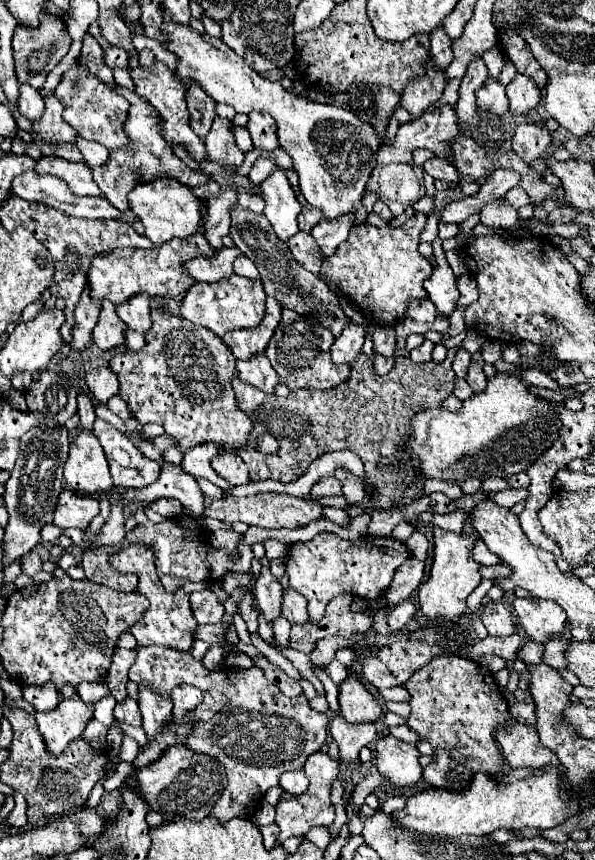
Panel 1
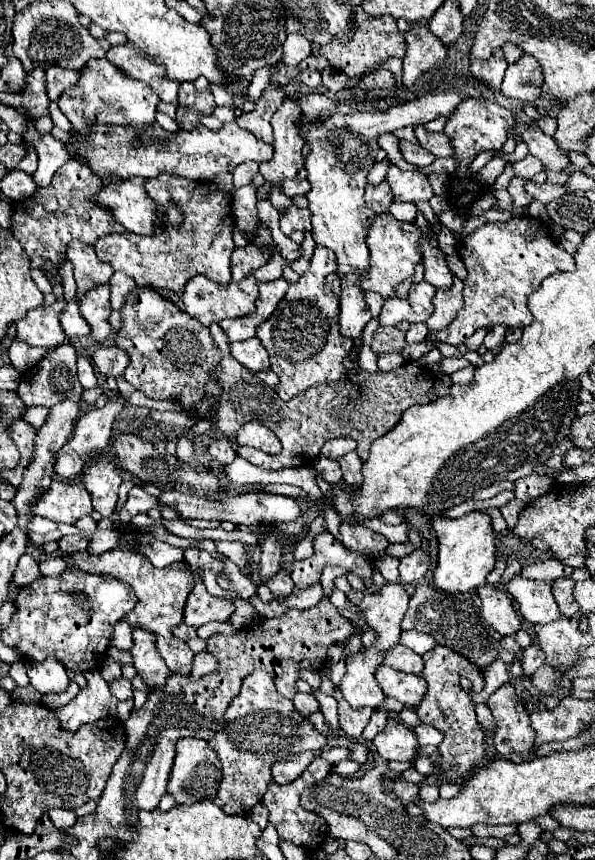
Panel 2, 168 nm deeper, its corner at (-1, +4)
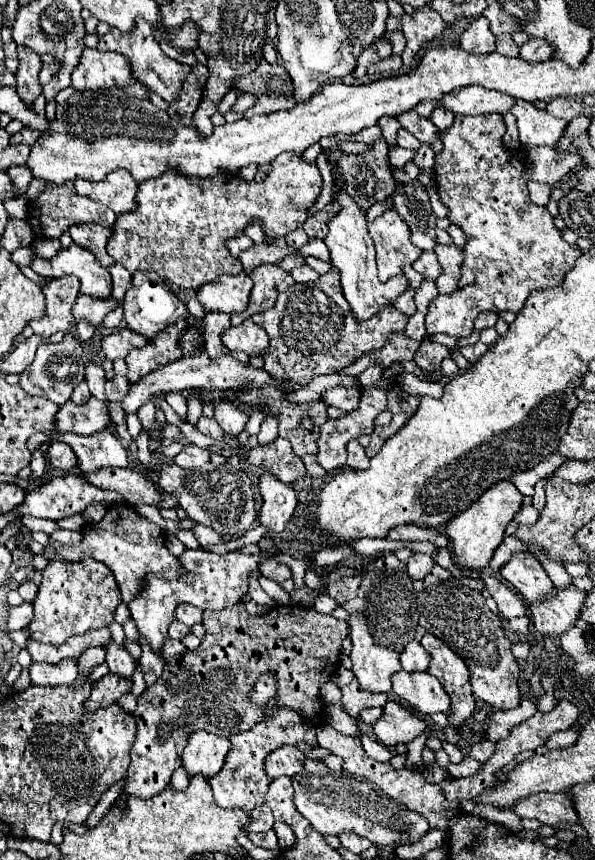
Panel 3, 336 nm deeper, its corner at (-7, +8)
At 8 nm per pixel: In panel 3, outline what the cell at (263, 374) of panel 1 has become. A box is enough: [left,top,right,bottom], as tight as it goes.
[222,319,268,357]

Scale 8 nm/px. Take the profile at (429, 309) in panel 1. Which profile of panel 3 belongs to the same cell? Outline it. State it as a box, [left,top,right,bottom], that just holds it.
[414,251,442,279]

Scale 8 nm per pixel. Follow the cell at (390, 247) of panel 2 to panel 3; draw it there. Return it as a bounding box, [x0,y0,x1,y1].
[368,209,422,281]

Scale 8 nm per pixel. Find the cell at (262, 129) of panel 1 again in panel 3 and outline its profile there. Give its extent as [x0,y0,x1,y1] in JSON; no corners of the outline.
[234,59,296,119]

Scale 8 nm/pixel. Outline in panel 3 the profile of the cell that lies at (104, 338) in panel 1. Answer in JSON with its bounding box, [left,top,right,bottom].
[30,243,110,297]

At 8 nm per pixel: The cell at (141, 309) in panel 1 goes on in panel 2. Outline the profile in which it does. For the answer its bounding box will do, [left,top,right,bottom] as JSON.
[110,273,136,311]

